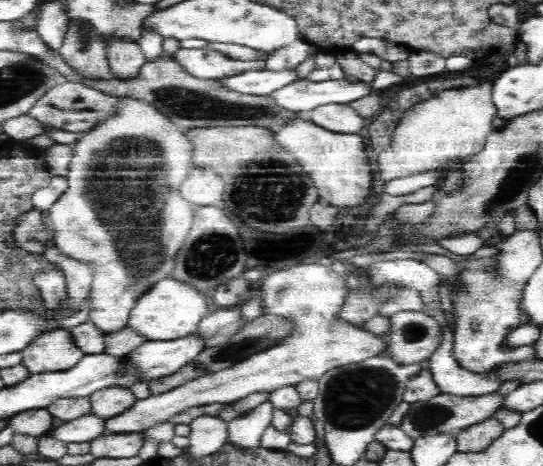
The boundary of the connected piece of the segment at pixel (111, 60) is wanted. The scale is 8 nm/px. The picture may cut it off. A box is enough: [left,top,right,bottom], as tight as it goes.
[106,44,148,81]

